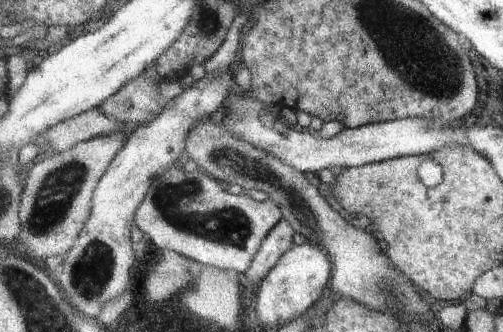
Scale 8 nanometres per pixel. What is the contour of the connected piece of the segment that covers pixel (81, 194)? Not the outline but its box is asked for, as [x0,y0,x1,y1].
[16,129,125,264]

